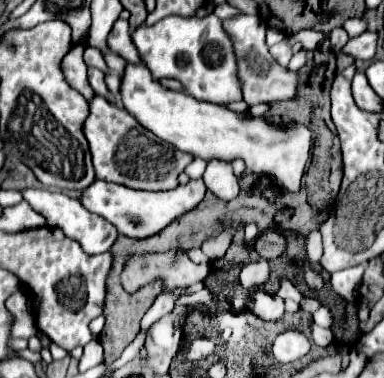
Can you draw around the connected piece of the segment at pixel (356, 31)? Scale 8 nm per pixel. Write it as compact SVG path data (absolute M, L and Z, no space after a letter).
M357 17L347 19L345 25L343 25L343 29L347 31L349 39L353 39L353 37L357 37L357 35L361 35L365 31L365 21L363 19L357 19Z

